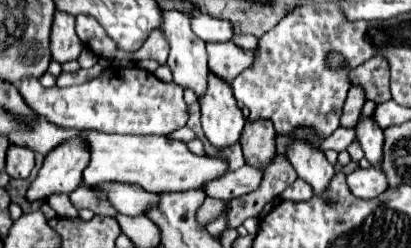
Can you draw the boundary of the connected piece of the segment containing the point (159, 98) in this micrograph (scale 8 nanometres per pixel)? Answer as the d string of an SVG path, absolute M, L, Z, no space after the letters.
M105 68L95 80L81 84L81 86L69 86L69 88L43 88L37 78L25 78L19 84L19 92L23 100L29 104L29 108L35 114L45 116L49 122L63 126L63 128L77 128L77 130L99 130L107 134L161 134L167 136L169 132L183 128L187 124L187 104L183 100L183 88L179 88L175 82L161 82L151 72L141 68Z

